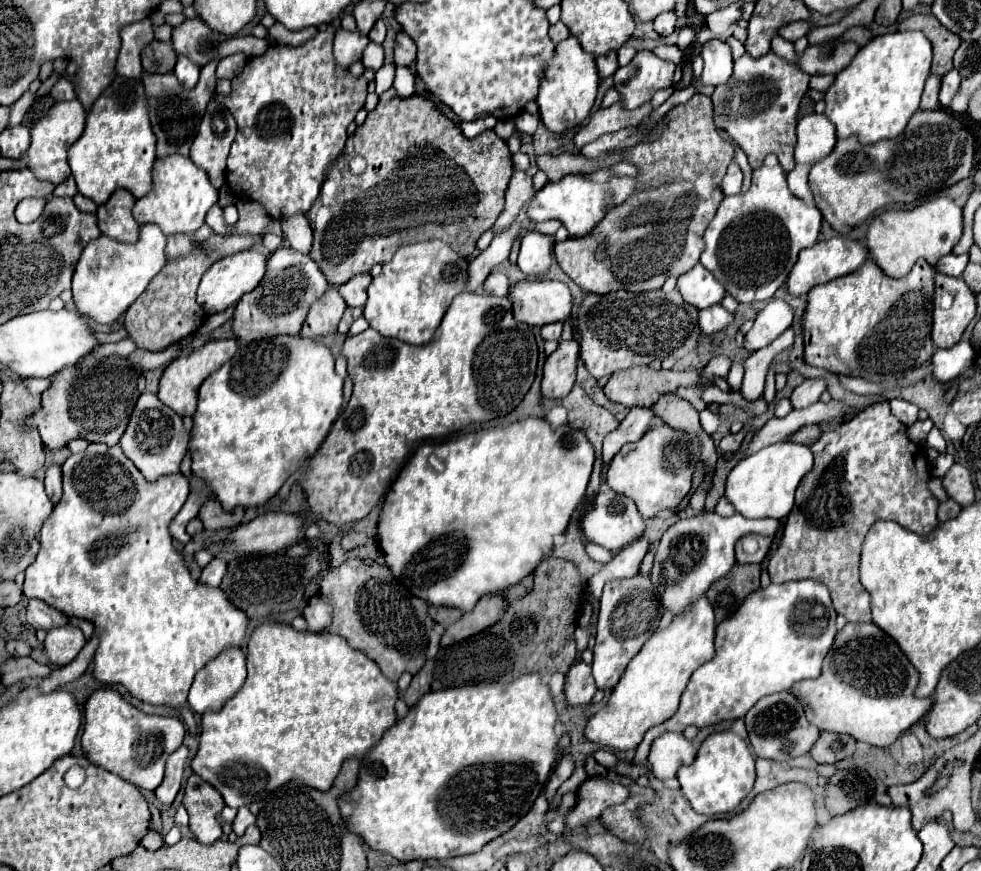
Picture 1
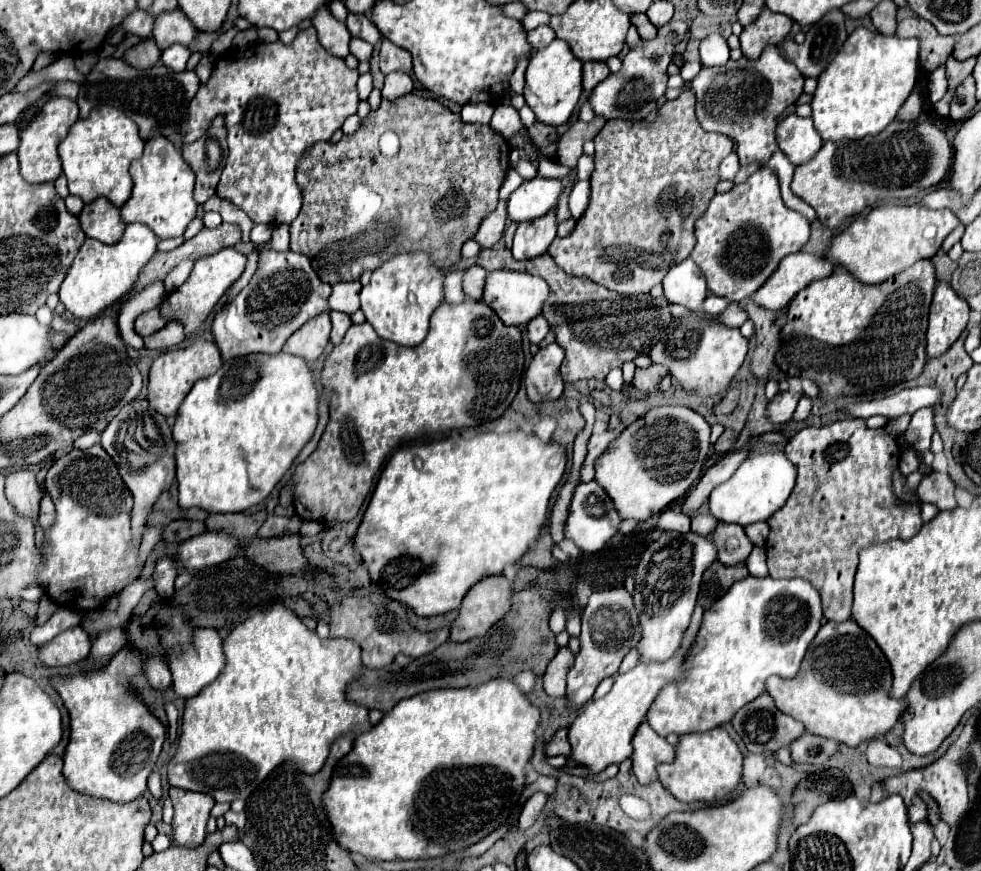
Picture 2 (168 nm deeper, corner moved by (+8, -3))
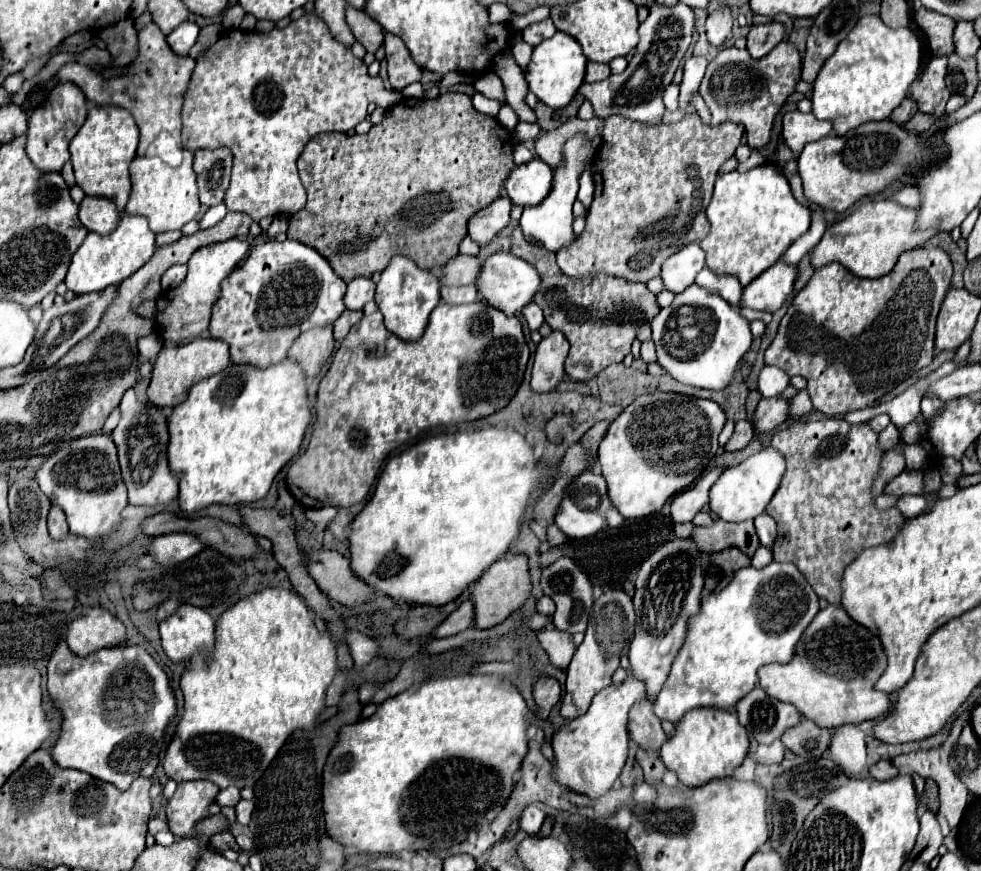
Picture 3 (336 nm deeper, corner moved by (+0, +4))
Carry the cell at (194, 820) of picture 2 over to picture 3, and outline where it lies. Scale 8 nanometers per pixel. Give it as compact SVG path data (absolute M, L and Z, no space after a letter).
M208 780L180 782L166 806L170 832L178 838L196 836L196 822L208 816L208 806L216 800L218 792L220 788Z

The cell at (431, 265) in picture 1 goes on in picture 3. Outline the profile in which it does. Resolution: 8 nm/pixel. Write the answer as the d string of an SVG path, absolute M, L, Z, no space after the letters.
M394 256L382 272L380 282L376 284L374 300L384 316L386 328L392 334L402 340L420 340L434 306L440 302L440 278L430 270L422 270L420 266L416 266L416 262L404 256Z

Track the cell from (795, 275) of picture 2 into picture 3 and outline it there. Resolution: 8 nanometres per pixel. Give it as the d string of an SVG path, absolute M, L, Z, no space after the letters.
M780 260L776 262L776 266L770 266L770 270L760 274L756 282L750 282L750 286L744 288L740 304L754 310L776 312L792 294L796 278L798 278L798 266Z

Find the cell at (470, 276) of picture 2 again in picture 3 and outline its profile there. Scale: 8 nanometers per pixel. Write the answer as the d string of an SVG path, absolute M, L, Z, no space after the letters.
M458 254L454 256L442 274L442 284L454 284L454 286L462 286L462 284L476 284L476 278L480 276L480 260L476 256L464 256Z

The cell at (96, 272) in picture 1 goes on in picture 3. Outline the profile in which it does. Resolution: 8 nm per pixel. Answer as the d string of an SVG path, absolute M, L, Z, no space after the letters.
M122 214L120 224L112 234L102 236L96 232L88 232L84 244L72 256L64 282L68 290L74 292L76 296L106 290L108 286L120 284L122 280L132 276L138 268L142 268L152 258L154 250L156 250L156 234L148 228L148 218Z

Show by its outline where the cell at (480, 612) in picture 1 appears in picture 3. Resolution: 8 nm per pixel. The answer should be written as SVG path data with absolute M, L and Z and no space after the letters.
M508 554L500 558L492 568L482 574L478 586L472 594L474 602L474 628L486 630L500 622L504 622L512 612L522 608L530 592L530 574L528 574L528 558L524 554Z

